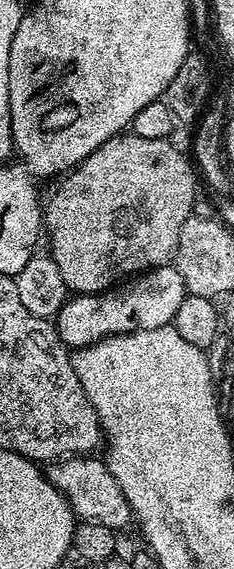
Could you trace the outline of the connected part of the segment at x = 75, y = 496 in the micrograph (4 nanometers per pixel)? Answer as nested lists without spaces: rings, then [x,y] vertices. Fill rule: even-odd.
[[[89,454],[49,463],[46,468],[48,481],[64,495],[73,514],[83,523],[121,530],[128,523],[133,523],[132,507],[130,502],[126,502],[126,494],[122,494],[122,486],[118,486],[114,474],[110,474],[107,463],[103,459],[95,460],[96,458]]]

